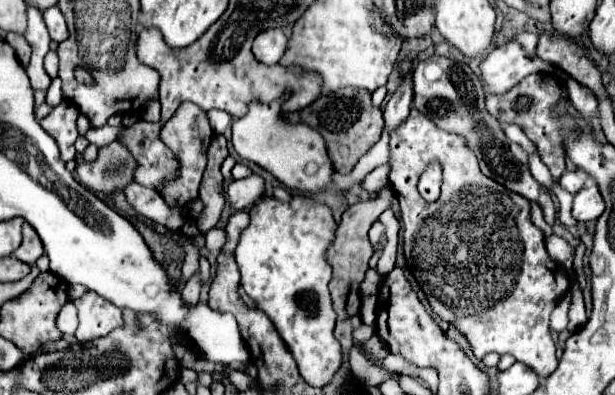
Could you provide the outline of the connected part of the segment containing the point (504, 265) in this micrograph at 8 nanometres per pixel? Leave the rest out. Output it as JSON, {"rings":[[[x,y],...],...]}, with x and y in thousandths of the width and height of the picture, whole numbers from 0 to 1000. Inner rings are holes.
{"rings":[[[678,273],[668,278],[665,299],[659,304],[659,319],[652,319],[652,329],[646,329],[646,339],[636,339],[636,370],[633,370],[633,420],[636,420],[636,435],[633,435],[633,461],[639,471],[639,486],[649,506],[649,522],[652,522],[652,557],[655,557],[655,577],[659,577],[659,658],[662,658],[662,678],[668,684],[668,694],[675,699],[681,729],[688,734],[701,785],[717,805],[717,785],[733,785],[733,820],[746,835],[746,846],[753,846],[759,856],[759,866],[766,871],[766,886],[772,896],[772,906],[785,906],[789,896],[795,891],[808,891],[808,896],[831,896],[841,916],[850,916],[854,927],[873,937],[876,952],[893,952],[902,932],[906,932],[906,901],[902,901],[902,866],[896,856],[896,835],[893,835],[893,795],[896,785],[902,780],[906,759],[919,744],[919,734],[925,729],[925,704],[915,684],[912,668],[899,663],[893,648],[889,648],[889,633],[886,633],[886,597],[880,592],[880,582],[873,572],[867,572],[863,552],[860,552],[860,511],[854,501],[847,501],[844,491],[834,491],[831,481],[821,481],[821,471],[802,461],[798,451],[785,446],[782,430],[779,430],[779,410],[776,410],[776,395],[766,385],[766,375],[759,370],[756,349],[753,344],[743,344],[743,339],[730,339],[717,324],[707,319],[707,309],[701,309],[698,299],[691,299]],[[701,405],[714,405],[717,420],[720,420],[720,481],[717,481],[717,501],[707,506],[707,511],[691,511],[681,486],[678,486],[678,456],[681,456],[681,441],[691,430],[691,420],[701,410]]]}

